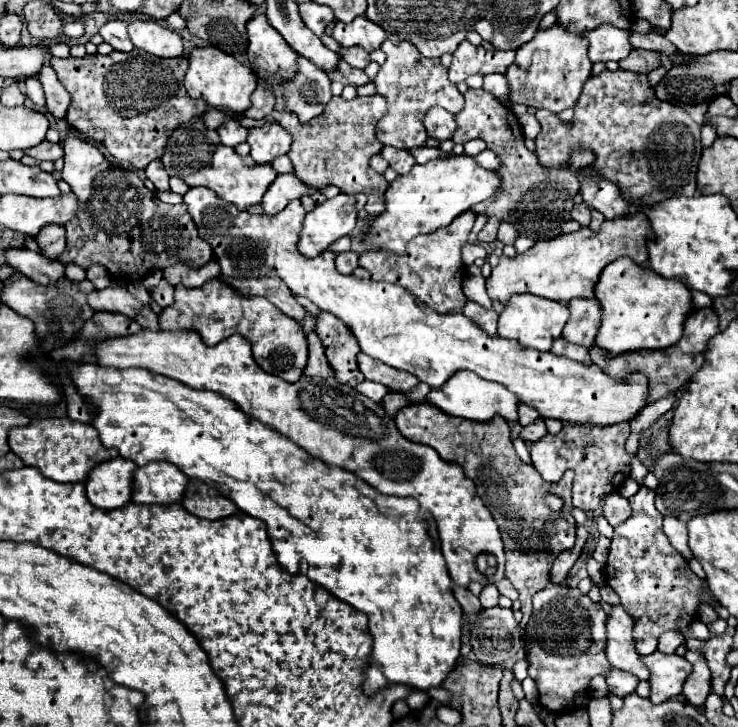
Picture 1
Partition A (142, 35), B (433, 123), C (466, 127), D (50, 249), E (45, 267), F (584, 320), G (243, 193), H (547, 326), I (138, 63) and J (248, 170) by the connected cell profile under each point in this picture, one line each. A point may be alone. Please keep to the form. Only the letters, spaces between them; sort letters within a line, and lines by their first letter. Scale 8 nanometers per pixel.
A
B
C
D
E
F
G J
H
I

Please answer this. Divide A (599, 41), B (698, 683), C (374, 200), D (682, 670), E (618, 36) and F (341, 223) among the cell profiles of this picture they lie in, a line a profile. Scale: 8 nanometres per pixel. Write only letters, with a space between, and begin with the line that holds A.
A E
B
C
D
F

